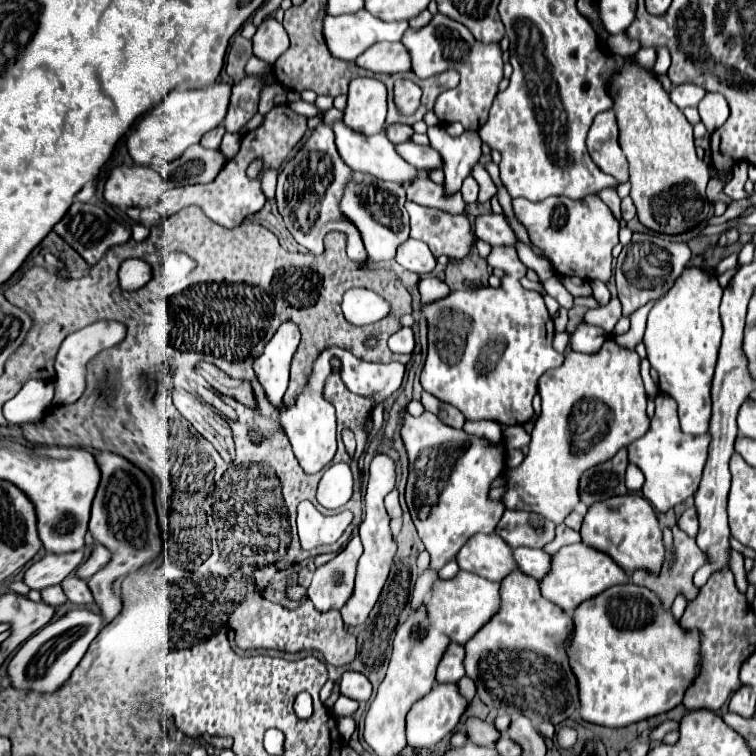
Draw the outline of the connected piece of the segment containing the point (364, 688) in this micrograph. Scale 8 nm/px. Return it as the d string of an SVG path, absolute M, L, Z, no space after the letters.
M345 671L339 683L341 695L355 699L355 701L369 701L371 697L371 683L365 675L355 673L355 671Z

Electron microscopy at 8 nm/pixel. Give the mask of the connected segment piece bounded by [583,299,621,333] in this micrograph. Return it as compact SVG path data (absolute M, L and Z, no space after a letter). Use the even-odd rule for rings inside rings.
M611 299L605 307L589 309L583 317L583 323L585 325L603 325L603 329L607 333L611 333L619 319L621 319L621 303L619 303L619 299Z

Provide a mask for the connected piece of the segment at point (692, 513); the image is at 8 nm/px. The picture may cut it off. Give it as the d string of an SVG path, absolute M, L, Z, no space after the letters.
M695 507L687 509L687 511L683 513L683 517L679 517L677 527L679 527L681 531L685 531L689 537L695 537L695 535L697 535L699 523L697 523L697 511L695 511Z

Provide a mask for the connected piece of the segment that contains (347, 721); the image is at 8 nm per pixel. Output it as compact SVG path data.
M341 717L341 719L337 719L337 723L339 723L339 733L343 735L343 739L349 741L351 735L355 733L355 729L357 729L355 719L353 717Z

